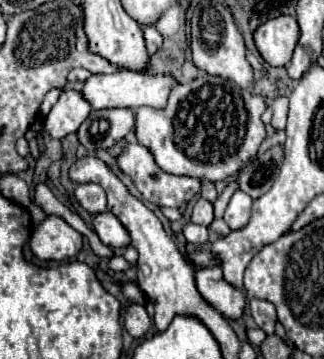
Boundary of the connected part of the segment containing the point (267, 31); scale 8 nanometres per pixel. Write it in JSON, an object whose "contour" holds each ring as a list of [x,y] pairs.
{"contour":[[[279,16],[267,20],[255,30],[255,46],[265,62],[271,66],[285,66],[291,62],[293,50],[299,42],[299,24],[293,16]]]}

